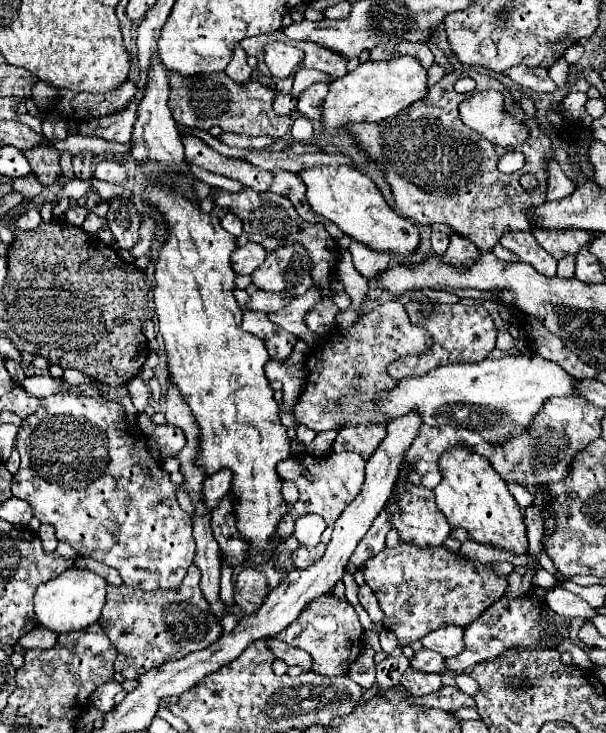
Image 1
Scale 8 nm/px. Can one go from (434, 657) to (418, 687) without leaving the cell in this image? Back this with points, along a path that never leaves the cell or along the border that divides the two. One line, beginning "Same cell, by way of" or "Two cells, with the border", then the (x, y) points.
Two cells, with the border (410, 667), (415, 668), (420, 672), (438, 673), (440, 675)

